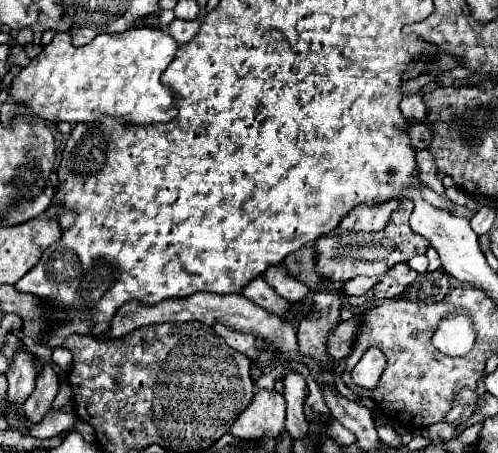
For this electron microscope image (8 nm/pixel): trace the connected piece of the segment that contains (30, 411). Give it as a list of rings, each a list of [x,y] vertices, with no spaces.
[[[40,362],[40,364],[42,368],[36,376],[36,388],[22,406],[24,416],[30,422],[40,422],[44,418],[44,414],[50,410],[50,404],[58,392],[58,376],[52,364],[50,362]]]

